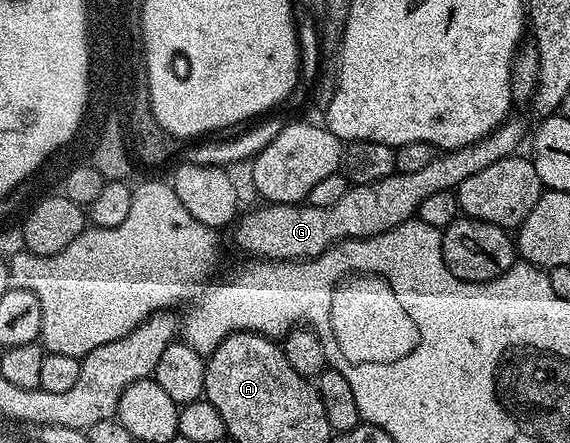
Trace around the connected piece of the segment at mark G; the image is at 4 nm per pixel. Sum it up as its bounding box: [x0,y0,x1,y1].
[235,116,524,262]

